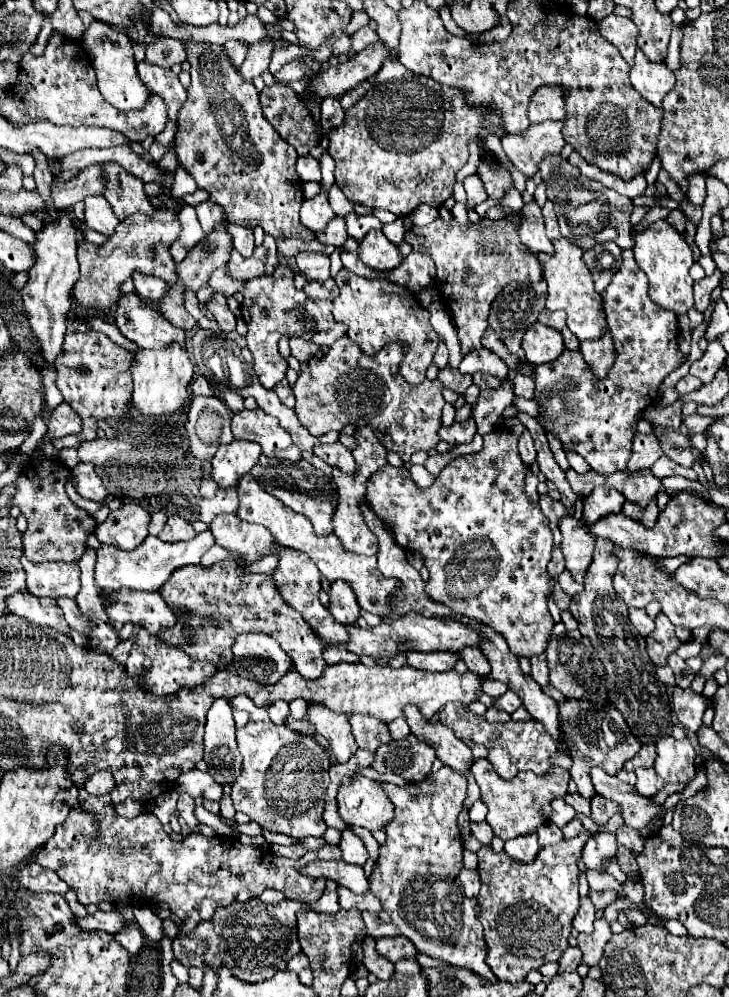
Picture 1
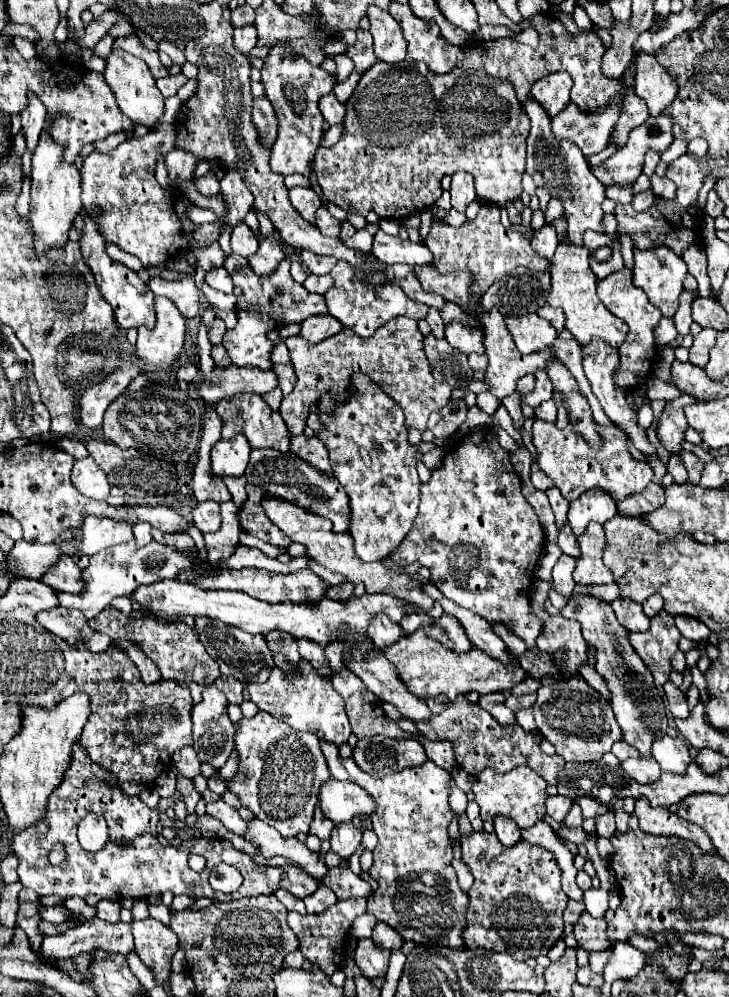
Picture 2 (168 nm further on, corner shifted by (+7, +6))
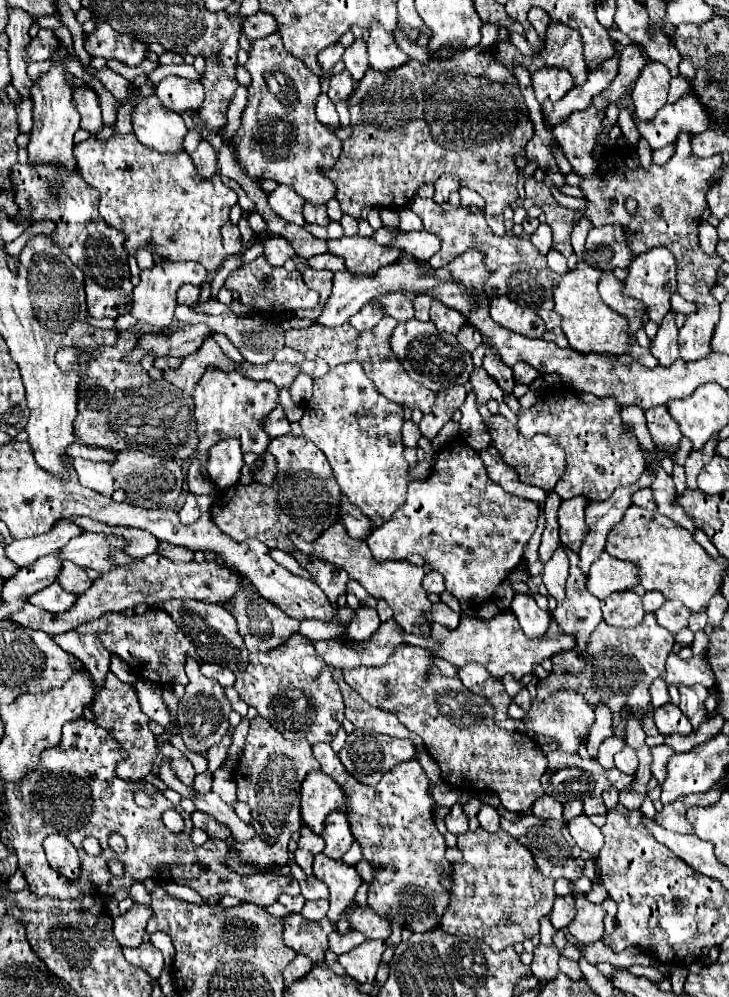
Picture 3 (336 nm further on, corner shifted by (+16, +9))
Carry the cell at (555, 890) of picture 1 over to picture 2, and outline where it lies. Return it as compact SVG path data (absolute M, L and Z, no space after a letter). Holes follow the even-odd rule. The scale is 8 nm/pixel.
M495 833L461 835L463 861L475 877L469 889L467 925L463 941L467 949L485 947L491 951L507 951L515 959L547 955L555 941L563 935L563 909L569 897L561 889L561 869L549 851L517 841L513 847L501 845Z

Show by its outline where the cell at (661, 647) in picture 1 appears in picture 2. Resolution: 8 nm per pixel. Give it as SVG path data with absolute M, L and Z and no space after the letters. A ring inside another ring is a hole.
M661 611L651 619L651 629L645 633L629 633L629 643L635 653L643 659L645 667L655 677L655 687L661 687L669 681L671 657L679 649L679 637L673 617L667 611Z

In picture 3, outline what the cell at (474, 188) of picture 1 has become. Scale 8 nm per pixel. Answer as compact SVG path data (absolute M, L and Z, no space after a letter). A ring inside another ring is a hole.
M442 174L442 176L436 180L434 188L436 188L434 200L436 200L438 204L444 204L444 202L448 202L450 192L460 190L460 178L456 178L454 174Z

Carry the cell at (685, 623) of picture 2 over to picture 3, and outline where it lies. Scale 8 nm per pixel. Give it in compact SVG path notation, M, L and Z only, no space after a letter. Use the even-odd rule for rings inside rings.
M666 600L662 604L662 608L658 608L656 616L658 616L658 624L660 626L664 626L672 634L676 634L676 632L680 632L682 628L688 626L690 612L678 600Z

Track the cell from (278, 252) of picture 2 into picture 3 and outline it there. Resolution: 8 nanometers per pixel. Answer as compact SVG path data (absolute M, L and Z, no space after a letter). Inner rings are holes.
M262 236L260 244L264 246L264 258L268 258L268 264L272 266L284 266L286 260L296 258L294 248L282 238L282 236Z

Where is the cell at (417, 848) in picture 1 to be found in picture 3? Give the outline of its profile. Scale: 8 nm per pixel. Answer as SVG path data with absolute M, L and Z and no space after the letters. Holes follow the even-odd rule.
M324 742L314 744L312 752L314 752L316 760L320 762L322 772L328 774L332 780L336 780L344 788L344 792L350 796L348 822L352 826L354 838L362 846L362 856L370 862L372 872L374 872L374 878L368 888L368 906L376 914L384 916L386 920L396 920L402 928L408 928L412 932L428 932L428 930L434 930L436 926L440 926L440 914L444 914L444 910L448 908L448 890L444 888L442 878L452 874L452 866L444 858L446 842L434 824L434 804L436 802L430 794L432 784L426 778L426 772L422 770L420 762L416 758L402 762L402 764L394 766L388 774L384 774L376 786L366 786L362 782L356 782L356 778L352 778L344 770L344 766L340 766L340 758L332 750L330 744L324 744Z

